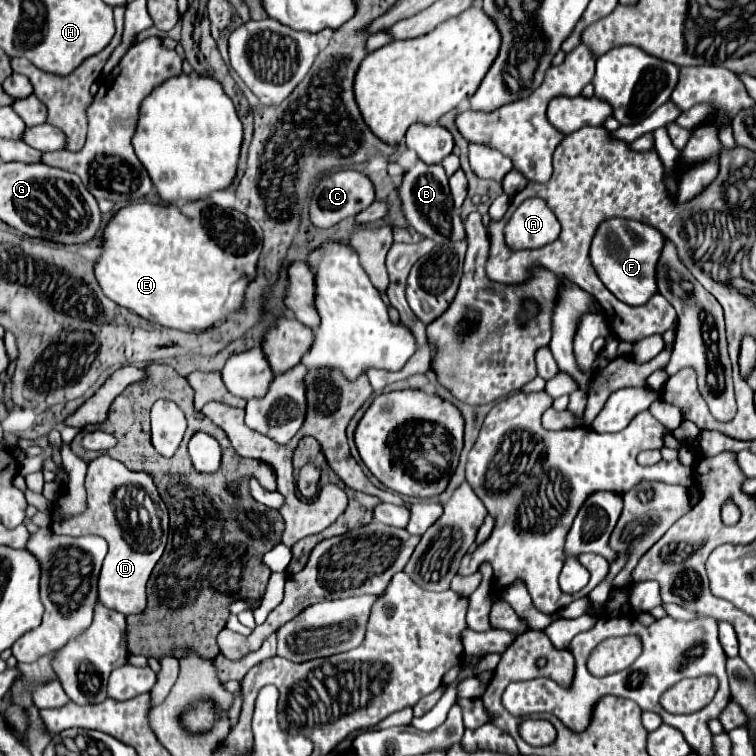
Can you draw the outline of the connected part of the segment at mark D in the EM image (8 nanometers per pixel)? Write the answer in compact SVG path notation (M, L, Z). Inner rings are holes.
M98 456L88 464L86 474L86 492L88 492L88 508L84 514L70 518L66 522L54 524L52 532L56 534L68 534L68 536L86 536L96 534L102 536L108 542L108 554L102 564L100 582L98 582L98 596L104 606L110 610L122 612L126 616L130 614L142 614L146 606L146 584L148 578L164 554L166 546L166 526L156 528L152 522L144 522L140 514L140 504L136 504L136 492L139 488L145 490L150 498L162 510L160 521L169 521L167 508L160 498L152 477L143 472L128 470L122 462L110 458L110 456Z

